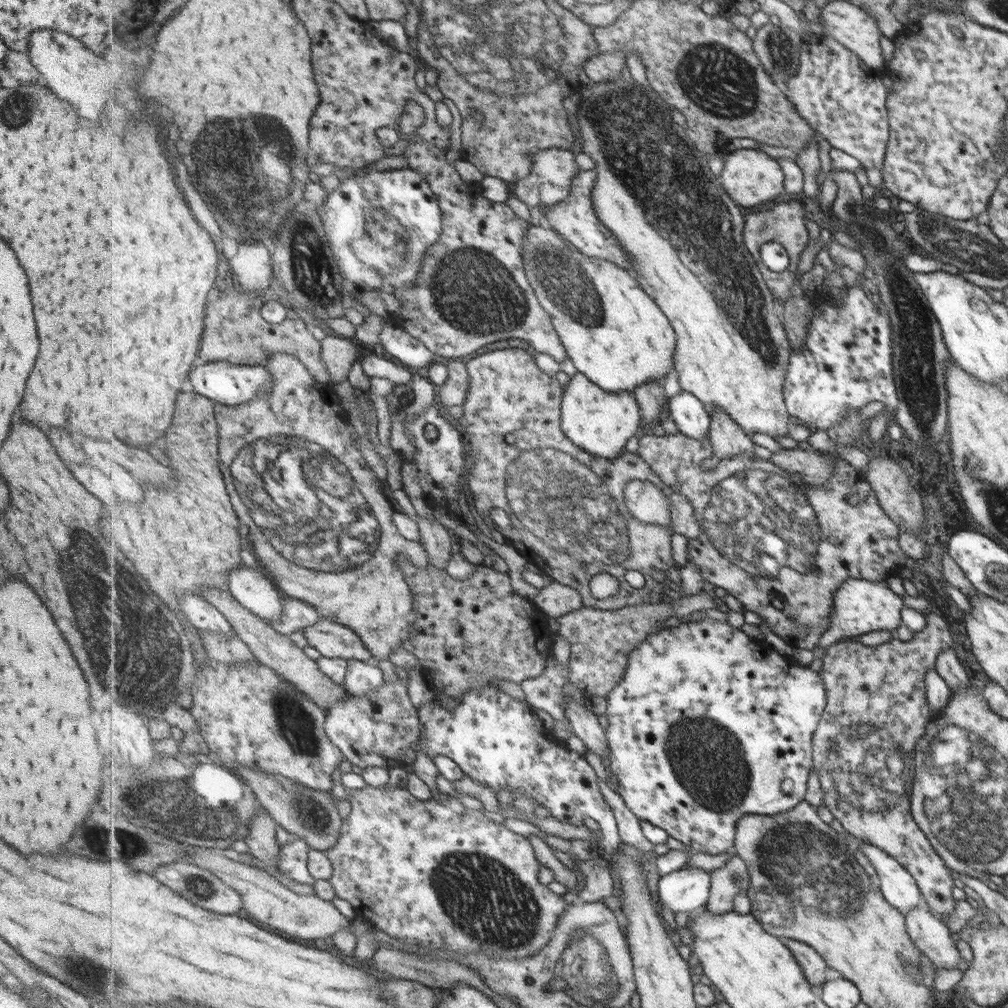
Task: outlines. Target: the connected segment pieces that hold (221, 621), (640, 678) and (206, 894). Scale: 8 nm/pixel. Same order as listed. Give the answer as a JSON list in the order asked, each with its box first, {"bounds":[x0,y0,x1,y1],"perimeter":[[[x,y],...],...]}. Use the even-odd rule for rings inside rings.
[{"bounds":[179,593,236,637],"perimeter":[[[189,593],[179,598],[183,612],[187,614],[187,618],[191,620],[195,627],[215,632],[220,632],[228,637],[233,637],[236,631],[227,617],[216,607],[213,606],[203,596]]]},{"bounds":[605,617,826,855],"perimeter":[[[706,617],[695,622],[681,622],[677,627],[667,628],[647,635],[643,642],[631,651],[627,672],[619,686],[609,694],[605,716],[608,720],[606,738],[610,748],[610,772],[618,784],[618,794],[627,807],[640,819],[664,828],[669,836],[693,848],[694,852],[718,855],[735,848],[738,821],[746,815],[773,815],[791,811],[803,800],[807,774],[811,768],[811,736],[816,730],[826,704],[825,688],[817,672],[809,668],[793,666],[783,656],[775,654],[771,645],[757,641],[729,622]]]},{"bounds":[154,862,243,915],"perimeter":[[[188,862],[161,865],[154,875],[187,900],[226,915],[243,914],[238,890],[224,884],[213,872]]]}]

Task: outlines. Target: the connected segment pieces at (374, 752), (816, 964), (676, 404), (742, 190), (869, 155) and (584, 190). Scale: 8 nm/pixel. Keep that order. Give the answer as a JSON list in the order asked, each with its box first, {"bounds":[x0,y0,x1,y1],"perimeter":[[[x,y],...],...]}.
[{"bounds":[326,680,421,770],"perimeter":[[[403,680],[384,682],[383,688],[371,696],[353,696],[337,701],[327,713],[326,732],[343,751],[354,769],[369,767],[404,768],[410,770],[421,749],[421,720]]]},{"bounds":[783,938,827,990],"perimeter":[[[785,938],[783,944],[787,946],[793,955],[795,962],[799,965],[801,972],[808,983],[816,990],[825,982],[825,968],[827,967],[819,953],[801,940]]]},{"bounds":[668,391,711,439],"perimeter":[[[683,391],[668,401],[669,415],[679,432],[700,439],[710,434],[711,417],[704,402],[691,391]]]},{"bounds":[721,149,783,206],"perimeter":[[[737,149],[728,152],[724,158],[724,169],[721,171],[723,187],[738,206],[759,206],[779,196],[783,189],[783,172],[778,161],[759,149]]]},{"bounds":[783,35,889,169],"perimeter":[[[814,35],[810,40],[803,41],[798,55],[798,67],[795,76],[787,79],[783,94],[789,94],[791,106],[798,115],[831,147],[845,151],[849,156],[856,158],[863,169],[884,167],[886,154],[885,142],[889,141],[889,114],[885,114],[883,102],[885,100],[885,86],[881,84],[880,72],[865,68],[858,55],[843,48],[836,40],[824,35]]]},{"bounds":[544,170,636,276],"perimeter":[[[595,170],[579,171],[579,174],[573,178],[571,196],[555,205],[545,205],[544,217],[549,219],[551,228],[560,233],[569,244],[572,244],[583,254],[591,256],[591,258],[601,258],[601,260],[617,263],[636,276],[636,270],[632,266],[631,255],[625,251],[625,248],[621,247],[621,243],[617,241],[617,237],[615,237],[610,228],[599,221],[599,216],[597,216],[597,211],[595,211],[593,188],[595,188],[597,178],[599,178],[599,175],[597,175]]]}]

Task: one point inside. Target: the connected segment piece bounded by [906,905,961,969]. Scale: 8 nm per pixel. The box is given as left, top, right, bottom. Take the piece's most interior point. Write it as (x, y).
(929, 935)

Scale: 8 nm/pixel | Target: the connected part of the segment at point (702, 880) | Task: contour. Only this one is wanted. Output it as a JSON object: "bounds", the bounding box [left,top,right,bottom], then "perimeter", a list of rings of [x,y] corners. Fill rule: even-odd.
{"bounds":[658,866,712,915],"perimeter":[[[691,866],[660,877],[658,893],[663,905],[675,912],[694,915],[708,904],[712,873]]]}

